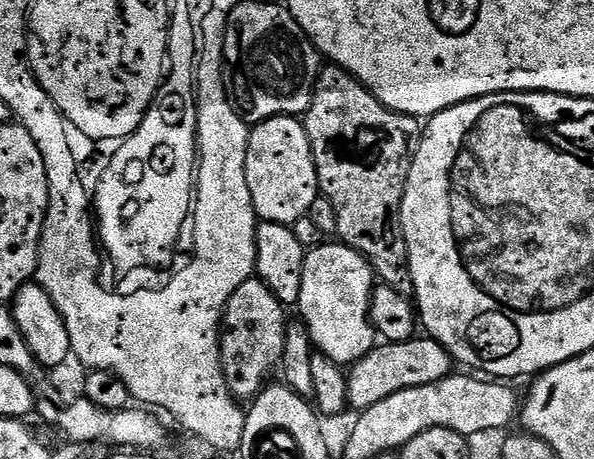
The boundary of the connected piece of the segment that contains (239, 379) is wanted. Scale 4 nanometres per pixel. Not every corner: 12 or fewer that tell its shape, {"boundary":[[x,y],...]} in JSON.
{"boundary":[[259,277],[224,307],[220,358],[238,401],[284,361],[285,308]]}

